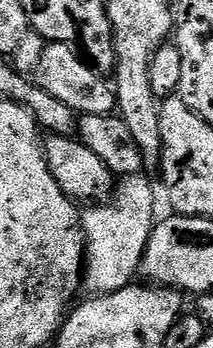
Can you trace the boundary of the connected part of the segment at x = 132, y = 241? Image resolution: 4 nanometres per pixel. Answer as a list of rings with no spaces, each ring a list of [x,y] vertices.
[[[140,173],[122,178],[116,184],[112,198],[90,206],[93,207],[90,211],[80,212],[79,226],[85,234],[83,287],[89,293],[106,295],[130,286],[136,280],[133,278],[138,278],[141,258],[155,226],[153,187],[144,177]]]

